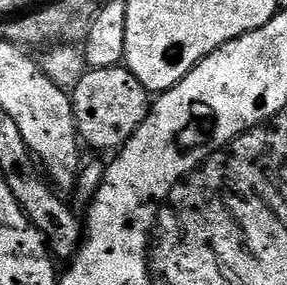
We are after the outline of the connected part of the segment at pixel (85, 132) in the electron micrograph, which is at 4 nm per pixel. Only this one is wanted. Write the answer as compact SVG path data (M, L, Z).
M123 64L113 68L88 69L70 91L69 97L75 113L75 129L82 145L92 146L95 150L118 151L122 148L147 118L149 109L148 90Z

